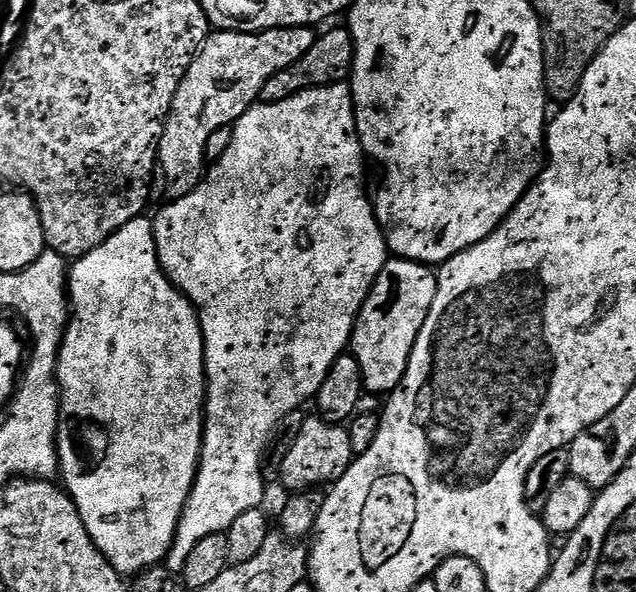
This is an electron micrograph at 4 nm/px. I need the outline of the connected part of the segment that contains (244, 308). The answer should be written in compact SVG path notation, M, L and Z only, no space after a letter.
M334 82L331 86L314 86L311 90L300 92L296 96L292 96L288 100L280 100L279 102L264 102L259 101L257 104L250 106L244 112L244 116L240 116L237 122L234 123L230 131L230 143L224 153L218 157L213 163L214 166L205 171L204 177L194 187L194 191L188 196L184 196L175 202L165 203L159 214L153 215L154 219L154 235L156 236L156 248L158 249L158 259L162 265L162 271L170 277L175 288L188 299L194 309L198 311L198 319L202 325L202 335L204 336L204 364L206 365L206 408L204 411L204 425L202 427L202 455L198 461L198 475L194 478L194 487L190 489L190 495L186 501L186 506L182 509L182 515L178 521L178 530L174 533L174 542L170 546L170 552L164 559L165 569L171 572L180 572L184 568L184 560L188 560L188 555L191 554L192 548L196 548L196 544L200 544L200 540L204 540L204 536L212 536L213 534L225 534L227 528L236 520L236 516L242 515L249 510L259 509L263 505L262 497L266 494L267 483L262 477L260 468L260 456L264 452L264 444L270 439L271 432L276 428L276 424L280 424L280 420L284 420L284 416L288 416L288 412L305 407L306 401L313 399L317 395L320 384L324 384L324 376L328 376L328 368L332 368L332 364L339 358L340 355L350 346L350 338L354 335L354 325L358 319L358 313L362 310L364 300L370 295L370 290L374 287L374 282L380 276L380 272L386 267L388 261L388 247L386 238L382 234L382 229L378 223L378 217L374 215L374 202L372 194L366 191L366 166L368 167L367 159L362 152L362 141L358 139L358 125L354 119L354 95L350 92L350 87L346 82Z

